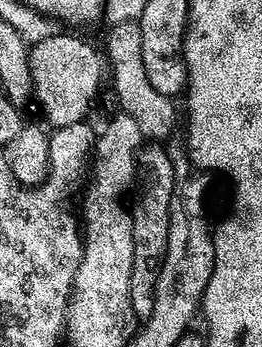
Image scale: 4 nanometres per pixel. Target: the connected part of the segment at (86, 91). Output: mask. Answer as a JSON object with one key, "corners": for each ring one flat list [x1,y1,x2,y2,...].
{"corners":[[48,35,43,41,32,44,29,68,33,82,32,98,37,99,50,128,66,127,86,122,89,110,101,91,101,82,107,79,107,59,99,50,92,51,75,35]]}

